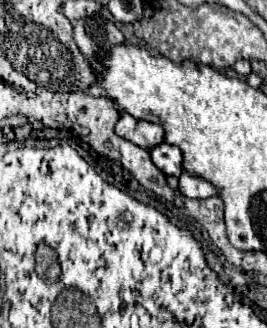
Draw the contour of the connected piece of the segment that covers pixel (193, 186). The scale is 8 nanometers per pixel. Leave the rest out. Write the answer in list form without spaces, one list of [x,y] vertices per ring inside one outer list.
[[[182,172],[180,176],[180,184],[178,190],[186,196],[186,198],[210,198],[216,194],[216,188],[212,188],[212,184],[208,184],[208,180],[198,178],[198,176],[190,176],[188,172]]]

